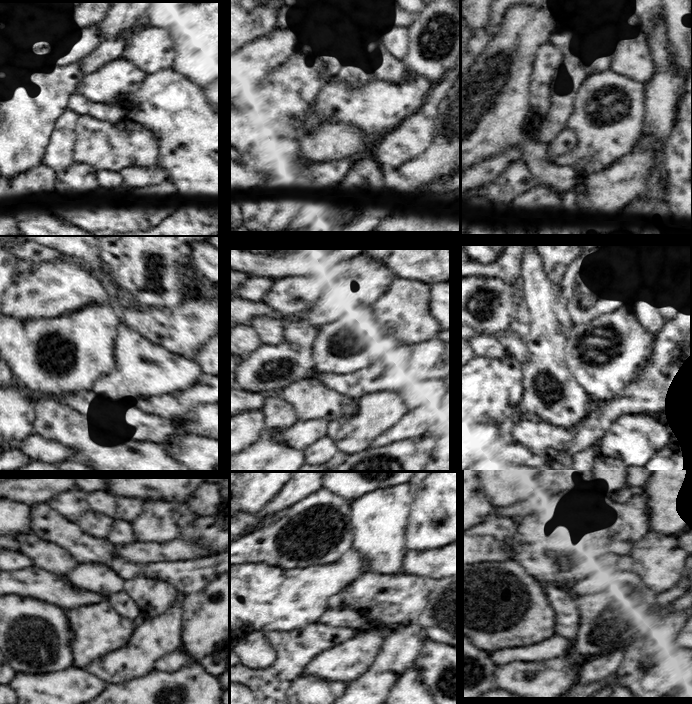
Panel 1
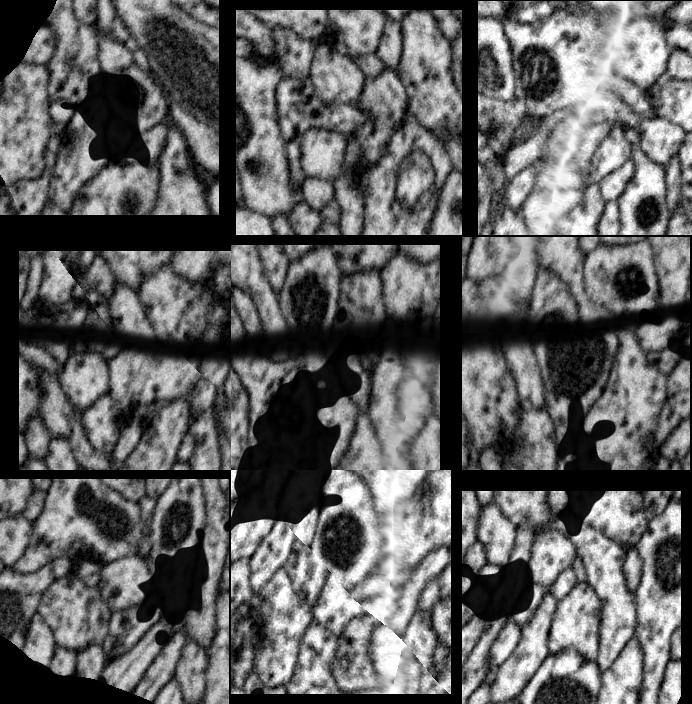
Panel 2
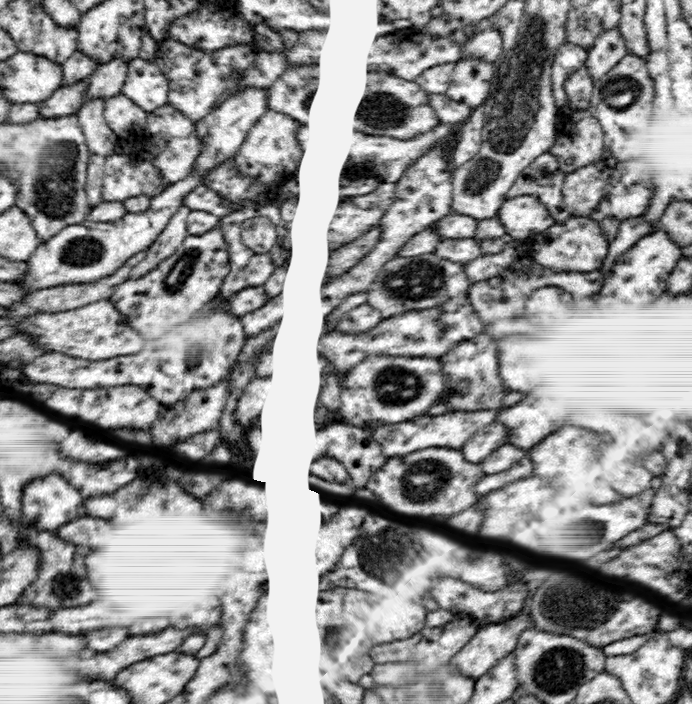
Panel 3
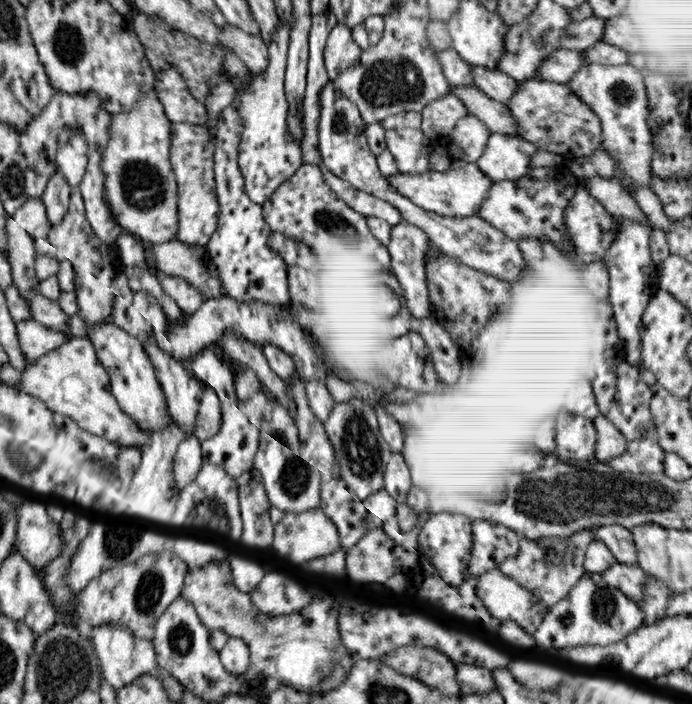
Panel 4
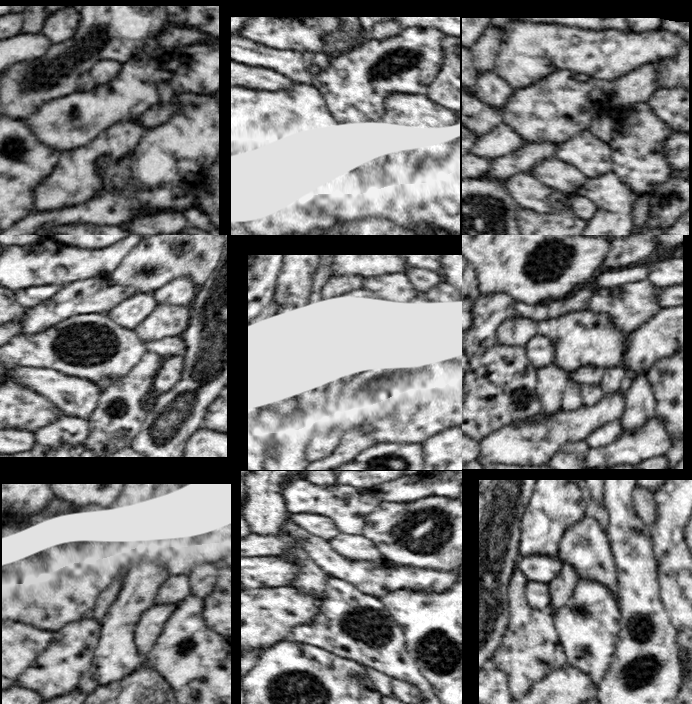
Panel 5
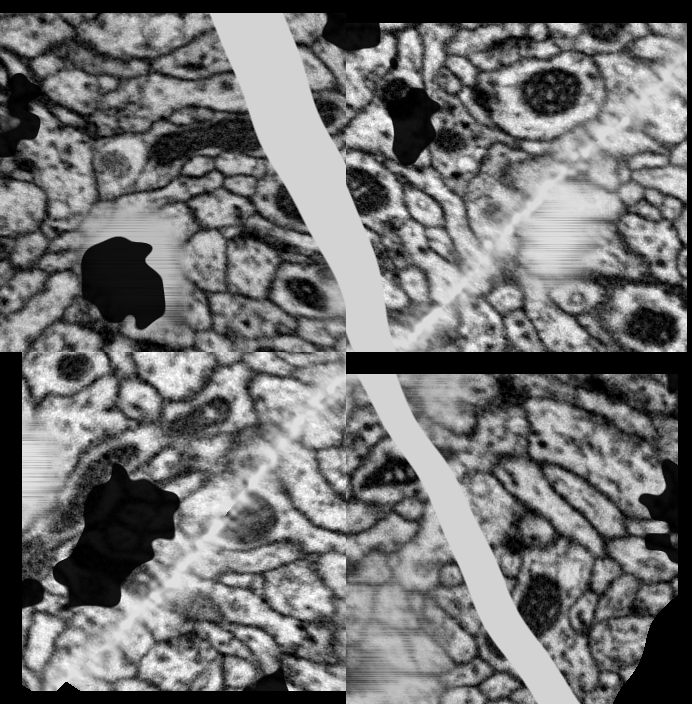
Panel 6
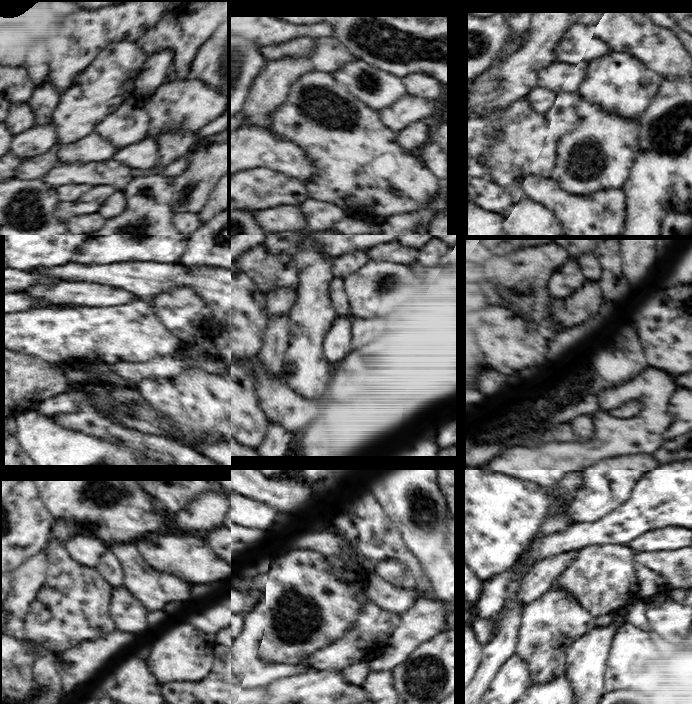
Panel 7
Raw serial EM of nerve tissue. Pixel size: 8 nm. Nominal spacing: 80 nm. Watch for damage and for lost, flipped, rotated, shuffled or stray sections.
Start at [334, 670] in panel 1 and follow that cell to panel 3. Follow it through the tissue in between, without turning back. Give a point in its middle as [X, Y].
[482, 653]

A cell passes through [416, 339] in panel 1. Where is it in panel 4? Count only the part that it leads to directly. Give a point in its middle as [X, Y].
[302, 537]

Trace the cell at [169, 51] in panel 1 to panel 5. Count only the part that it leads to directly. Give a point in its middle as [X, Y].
[587, 153]

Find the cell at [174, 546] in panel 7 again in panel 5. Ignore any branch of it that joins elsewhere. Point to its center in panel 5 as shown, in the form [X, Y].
[631, 305]

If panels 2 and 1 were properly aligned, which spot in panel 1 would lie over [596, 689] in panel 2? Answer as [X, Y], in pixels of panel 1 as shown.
[55, 669]

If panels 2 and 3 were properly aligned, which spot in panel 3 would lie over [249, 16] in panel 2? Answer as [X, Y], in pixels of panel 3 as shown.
[593, 94]

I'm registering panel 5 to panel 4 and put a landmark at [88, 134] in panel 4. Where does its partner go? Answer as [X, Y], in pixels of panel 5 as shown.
[501, 308]

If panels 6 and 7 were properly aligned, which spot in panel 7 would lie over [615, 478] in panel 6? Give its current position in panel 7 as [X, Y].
[49, 323]

